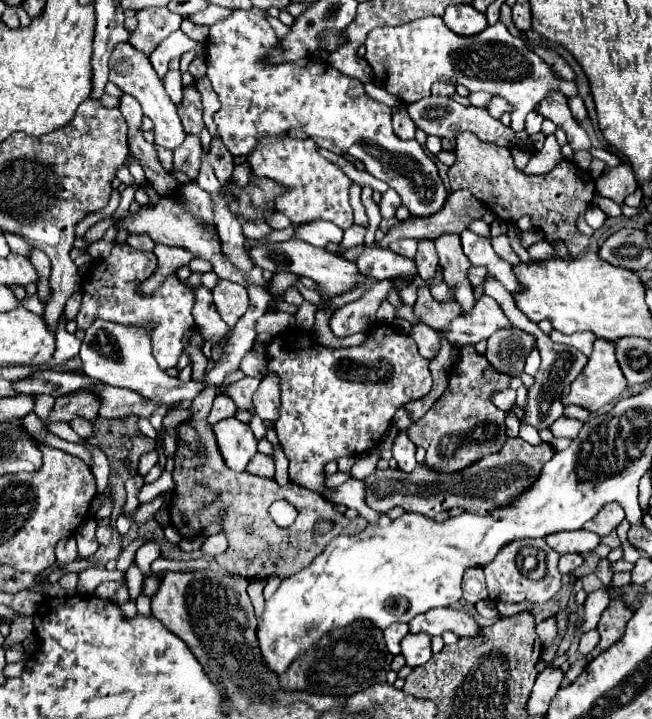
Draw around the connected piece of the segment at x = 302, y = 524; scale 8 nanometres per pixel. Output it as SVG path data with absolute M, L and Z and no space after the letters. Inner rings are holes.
M214 385L204 387L192 399L190 419L186 421L200 435L202 447L198 451L192 451L188 445L180 443L174 455L176 489L174 489L174 497L168 511L170 511L172 527L176 527L182 537L196 539L212 523L220 523L222 533L228 537L228 549L222 555L216 555L214 561L228 575L254 581L254 579L268 579L272 575L290 577L298 573L300 569L308 567L314 561L314 557L324 551L324 547L328 545L328 541L332 541L332 537L354 535L366 529L364 517L348 519L344 513L336 509L336 503L322 497L320 493L304 489L302 485L296 485L290 481L286 487L280 487L274 479L264 479L252 473L232 471L220 455L212 425L206 421L210 415L214 397L216 397L216 387ZM278 499L286 499L298 509L298 517L294 525L290 525L288 529L278 527L268 515L268 507ZM316 519L332 519L334 529L328 535L316 535L314 533Z

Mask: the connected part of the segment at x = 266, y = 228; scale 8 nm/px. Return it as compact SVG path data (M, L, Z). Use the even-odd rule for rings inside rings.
M256 221L256 225L244 223L244 235L246 235L248 239L264 239L264 237L268 237L272 231L274 231L274 229L272 229L266 221Z

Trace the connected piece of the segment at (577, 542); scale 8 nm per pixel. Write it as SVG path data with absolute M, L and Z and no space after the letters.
M583 529L562 531L545 537L546 543L560 555L568 553L587 553L594 551L600 542L600 537Z

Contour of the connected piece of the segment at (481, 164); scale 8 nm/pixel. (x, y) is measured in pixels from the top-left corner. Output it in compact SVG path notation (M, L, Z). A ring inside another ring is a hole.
M460 133L460 137L456 137L456 163L448 171L452 191L464 189L466 185L472 195L486 203L486 207L506 223L514 223L528 215L532 225L538 227L548 241L564 241L574 257L582 255L588 245L588 237L584 241L584 235L576 227L576 219L586 213L596 191L590 173L588 187L582 175L584 173L574 161L564 159L546 175L528 175L514 165L510 147L484 143L472 133Z

